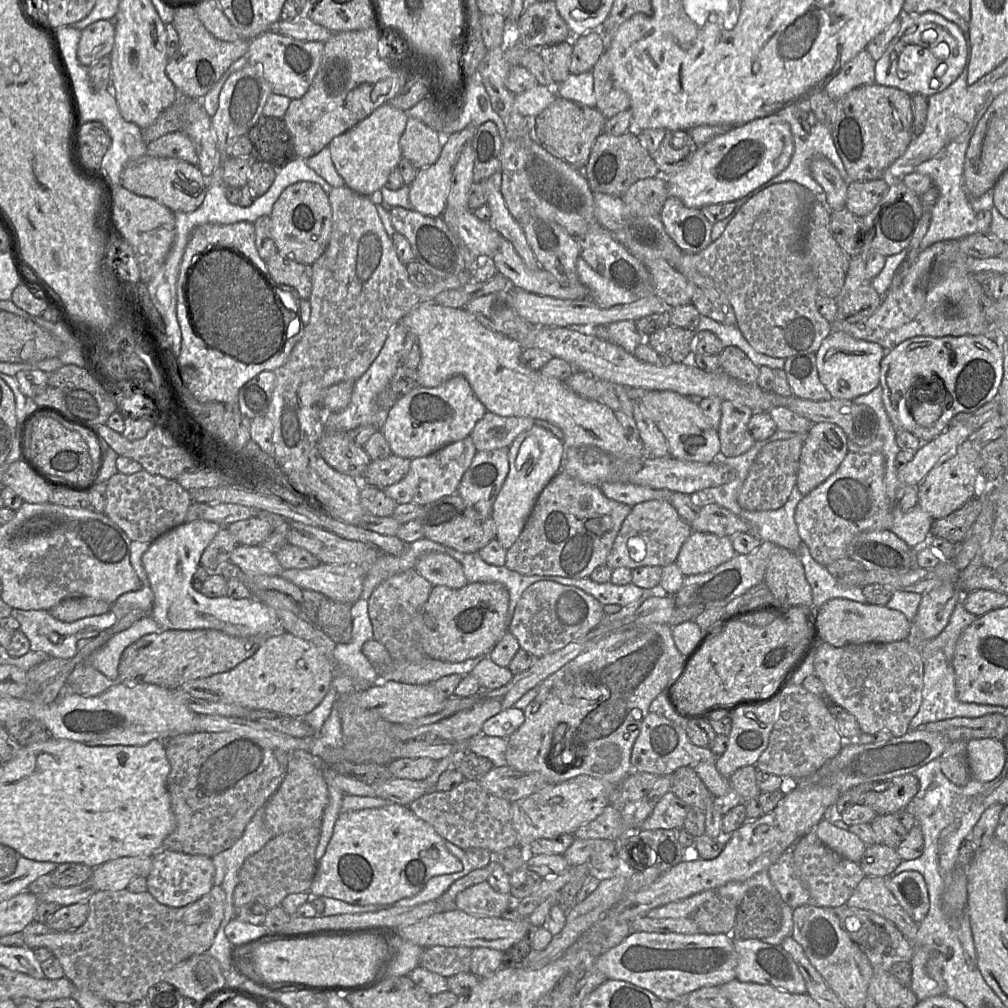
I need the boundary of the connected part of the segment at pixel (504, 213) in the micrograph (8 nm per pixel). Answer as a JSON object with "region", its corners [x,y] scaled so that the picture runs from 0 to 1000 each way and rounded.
{"region":[[[492,171],[491,175],[488,174],[477,182],[482,191],[482,203],[487,209],[484,219],[486,224],[508,242],[525,267],[536,267],[537,265],[522,238],[517,222],[507,213],[497,192],[497,171]]]}

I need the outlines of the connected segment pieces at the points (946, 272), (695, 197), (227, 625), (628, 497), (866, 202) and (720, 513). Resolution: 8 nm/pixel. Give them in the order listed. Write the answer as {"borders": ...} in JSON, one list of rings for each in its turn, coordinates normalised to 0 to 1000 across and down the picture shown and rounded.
{"borders":[[[[951,238],[934,239],[915,247],[906,260],[892,267],[882,288],[864,313],[848,320],[828,318],[825,325],[848,336],[869,340],[878,348],[907,333],[982,332],[982,321],[978,317],[974,302],[975,282],[960,270],[960,255],[963,254],[953,250]]],[[[765,113],[760,116],[748,118],[739,123],[729,125],[723,130],[721,130],[720,132],[708,136],[706,139],[702,140],[697,145],[693,147],[691,146],[689,153],[688,154],[687,158],[683,161],[683,163],[678,165],[669,173],[658,174],[657,176],[661,178],[663,195],[667,194],[667,195],[673,196],[680,204],[684,206],[695,207],[696,205],[704,203],[704,202],[729,200],[732,197],[740,194],[741,192],[749,188],[750,187],[754,186],[755,184],[759,183],[760,181],[765,179],[767,176],[775,172],[783,164],[787,151],[788,151],[788,141],[787,141],[787,135],[786,135],[786,131],[785,131],[783,123],[773,114]]],[[[207,517],[183,518],[149,539],[141,552],[141,561],[153,589],[149,610],[162,625],[212,624],[231,632],[275,631],[283,628],[272,604],[250,592],[206,593],[191,583],[191,570],[198,554],[219,521]]],[[[600,478],[594,484],[602,494],[626,503],[643,496],[661,496],[665,499],[668,489],[663,485],[650,485],[625,478]]],[[[878,177],[842,180],[838,206],[851,215],[860,213],[877,195],[883,185]]],[[[710,499],[696,501],[691,513],[684,521],[688,528],[713,532],[724,533],[730,528],[745,529],[742,518]]]]}

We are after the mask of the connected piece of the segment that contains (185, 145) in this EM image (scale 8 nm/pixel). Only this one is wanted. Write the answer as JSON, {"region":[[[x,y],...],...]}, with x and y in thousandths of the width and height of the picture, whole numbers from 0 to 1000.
{"region":[[[181,129],[164,133],[147,142],[146,154],[159,157],[176,157],[190,164],[196,164],[193,145]]]}

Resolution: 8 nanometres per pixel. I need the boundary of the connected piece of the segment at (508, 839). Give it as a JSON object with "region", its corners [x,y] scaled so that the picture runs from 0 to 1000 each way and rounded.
{"region":[[[459,774],[445,785],[426,784],[409,795],[405,802],[426,816],[440,832],[455,841],[480,841],[488,847],[514,839],[514,828],[507,813],[507,797],[482,786],[474,775]]]}

